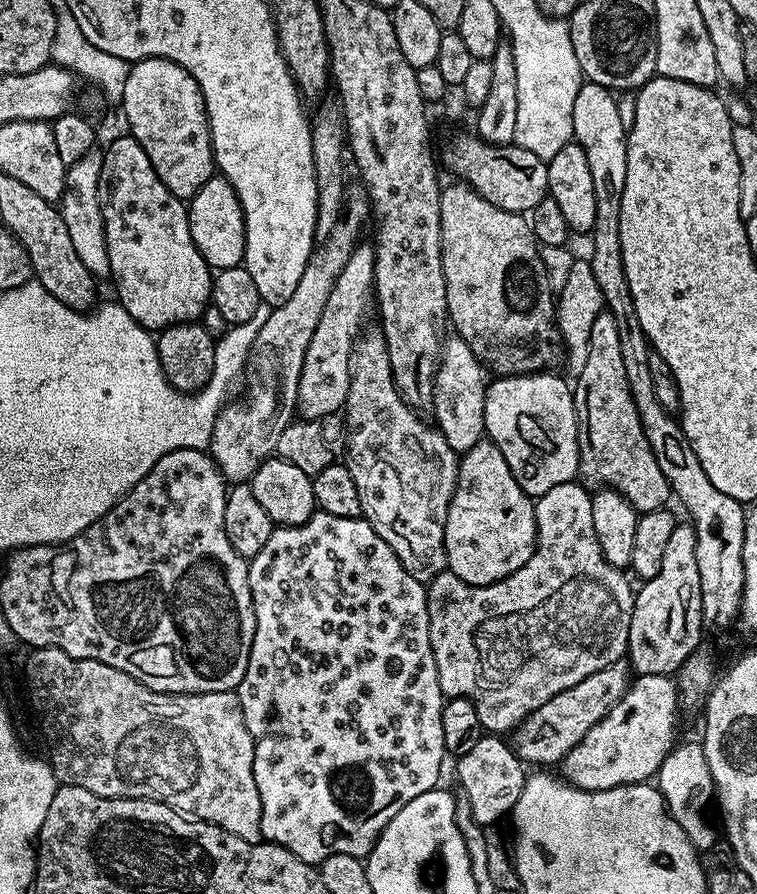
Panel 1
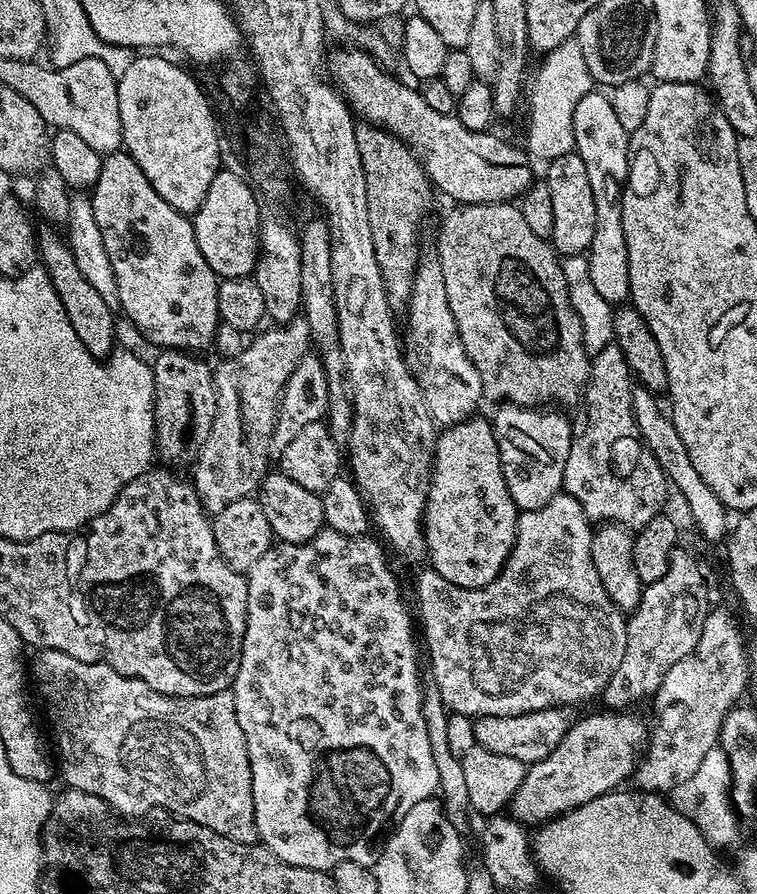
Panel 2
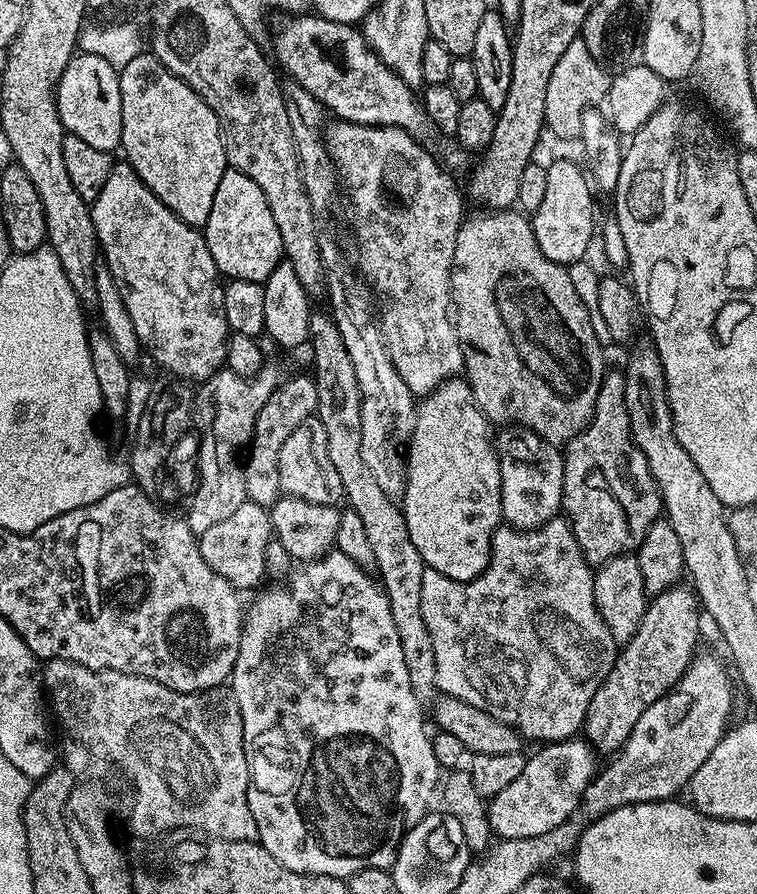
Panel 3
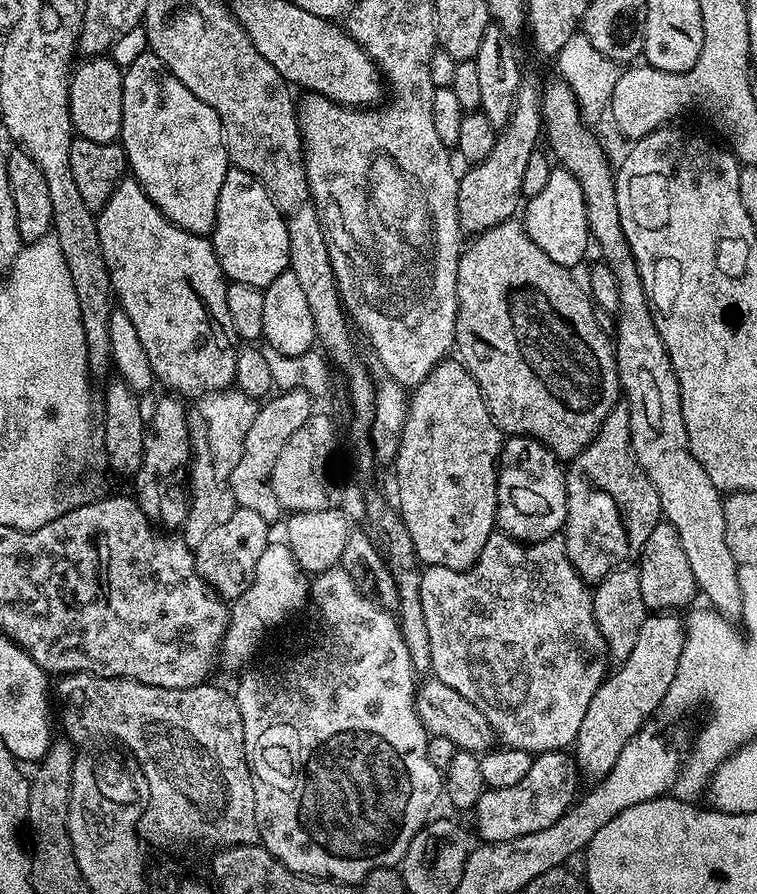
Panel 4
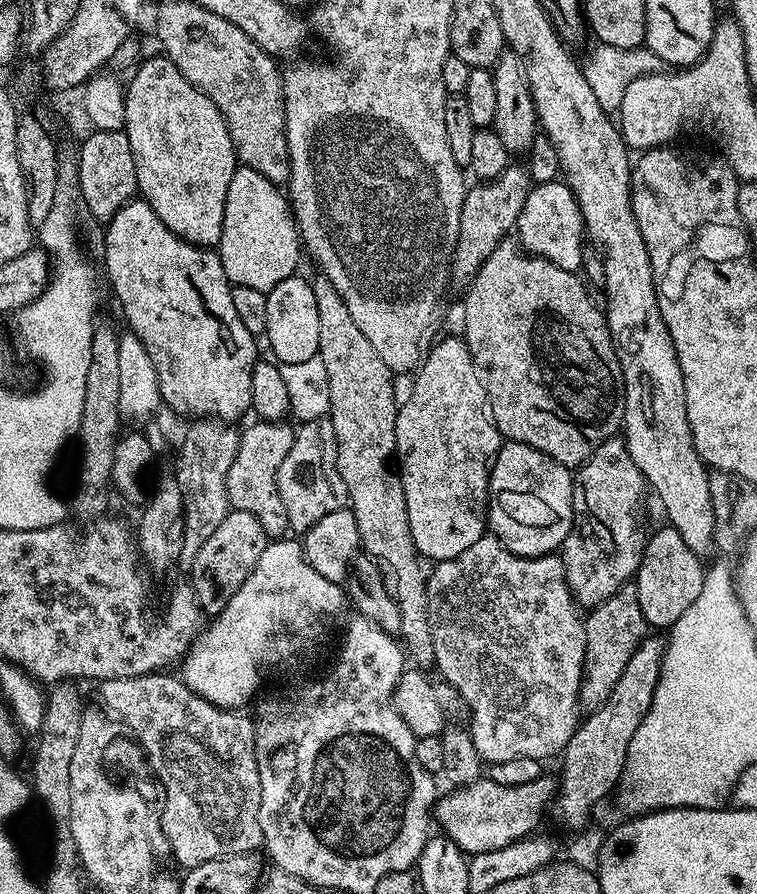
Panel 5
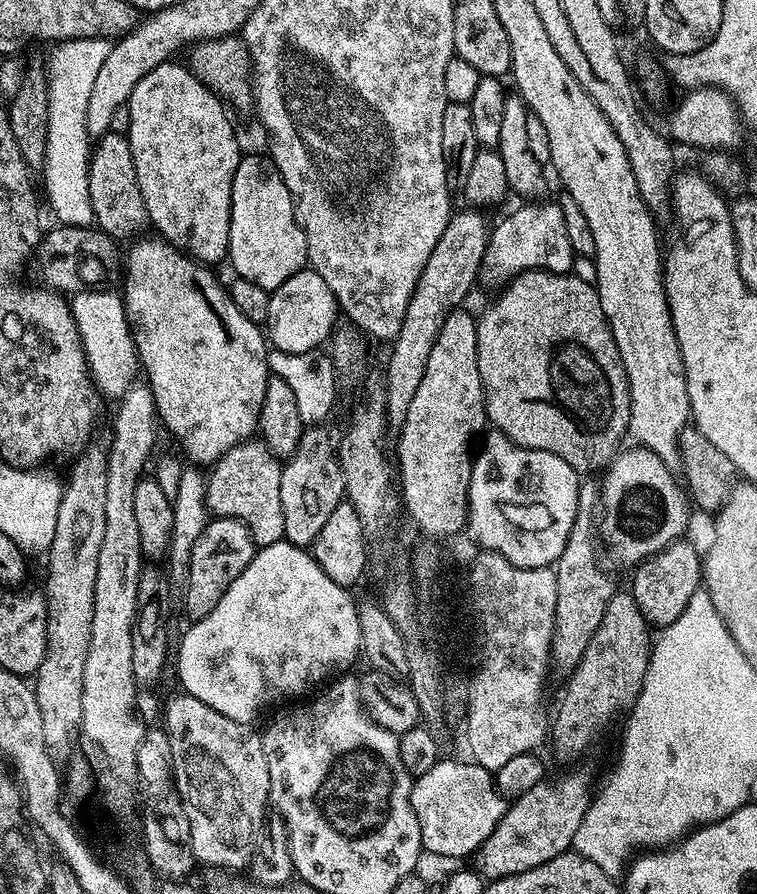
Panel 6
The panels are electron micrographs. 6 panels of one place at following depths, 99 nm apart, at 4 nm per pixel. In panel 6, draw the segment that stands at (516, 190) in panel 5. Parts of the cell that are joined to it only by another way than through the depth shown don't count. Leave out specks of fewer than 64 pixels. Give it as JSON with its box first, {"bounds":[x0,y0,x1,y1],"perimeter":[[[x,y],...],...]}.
{"bounds":[382,207,490,425],"perimeter":[[[475,207],[465,209],[465,212],[453,211],[446,230],[442,230],[442,238],[438,238],[438,246],[434,246],[434,254],[430,254],[426,270],[414,288],[410,306],[406,308],[406,318],[402,320],[402,330],[391,341],[392,353],[388,356],[388,369],[382,381],[389,425],[404,423],[410,401],[422,383],[422,374],[426,374],[426,362],[430,362],[430,350],[434,350],[434,342],[438,342],[442,322],[446,322],[448,315],[463,305],[460,303],[471,294],[472,287],[477,287],[480,279],[480,267],[490,235],[490,220],[488,224],[487,218],[480,213],[483,211]]]}

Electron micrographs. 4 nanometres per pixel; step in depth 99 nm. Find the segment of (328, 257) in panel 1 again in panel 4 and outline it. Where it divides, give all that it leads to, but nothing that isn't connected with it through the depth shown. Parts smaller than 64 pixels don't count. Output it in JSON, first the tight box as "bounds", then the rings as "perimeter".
{"bounds":[182,390,257,550],"perimeter":[[[221,390],[218,392],[205,392],[195,397],[187,405],[188,414],[188,440],[192,443],[192,458],[190,461],[190,503],[188,517],[182,529],[182,539],[189,548],[195,550],[214,530],[214,526],[222,526],[226,518],[230,518],[232,511],[238,506],[232,497],[230,474],[234,474],[234,466],[238,466],[238,458],[242,458],[242,446],[246,442],[246,433],[250,431],[250,422],[256,417],[257,401],[251,400],[245,392],[239,390]]]}

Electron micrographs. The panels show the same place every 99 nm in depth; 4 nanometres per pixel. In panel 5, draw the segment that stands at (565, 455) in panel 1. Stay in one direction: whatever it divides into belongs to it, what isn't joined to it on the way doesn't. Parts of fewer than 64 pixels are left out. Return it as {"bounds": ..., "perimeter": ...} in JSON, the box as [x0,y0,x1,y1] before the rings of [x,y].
{"bounds":[488,440,572,556],"perimeter":[[[513,440],[501,443],[488,474],[488,523],[491,535],[515,556],[555,553],[570,534],[572,478],[566,465]]]}

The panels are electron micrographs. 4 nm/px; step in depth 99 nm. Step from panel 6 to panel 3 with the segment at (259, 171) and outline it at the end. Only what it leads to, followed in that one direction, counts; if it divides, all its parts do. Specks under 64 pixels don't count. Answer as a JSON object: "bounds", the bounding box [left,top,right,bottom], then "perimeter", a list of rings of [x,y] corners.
{"bounds":[202,168,284,284],"perimeter":[[[225,168],[202,235],[210,250],[210,258],[214,258],[214,266],[221,277],[228,280],[263,284],[284,260],[282,234],[278,234],[278,226],[274,222],[274,214],[270,214],[270,202],[266,202],[266,194],[262,194],[254,178],[246,178],[246,174],[236,168]]]}

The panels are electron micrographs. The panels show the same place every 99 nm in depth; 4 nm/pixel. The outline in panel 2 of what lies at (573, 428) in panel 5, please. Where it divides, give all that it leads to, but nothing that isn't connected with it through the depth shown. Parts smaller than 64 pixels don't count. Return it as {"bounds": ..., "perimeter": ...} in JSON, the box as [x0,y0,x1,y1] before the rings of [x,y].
{"bounds":[434,203,590,408],"perimeter":[[[515,203],[452,206],[440,224],[434,255],[442,266],[450,314],[458,326],[462,346],[481,375],[483,395],[489,400],[523,408],[575,405],[586,382],[590,357],[583,344],[582,322],[571,308],[561,257],[548,240],[538,238]]]}

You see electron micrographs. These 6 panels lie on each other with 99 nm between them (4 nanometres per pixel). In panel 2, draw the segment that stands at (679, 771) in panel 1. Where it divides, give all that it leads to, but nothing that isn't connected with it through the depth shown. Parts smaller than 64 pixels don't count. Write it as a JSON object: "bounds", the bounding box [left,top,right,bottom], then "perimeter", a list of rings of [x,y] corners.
{"bounds":[670,746,738,850],"perimeter":[[[717,746],[710,750],[710,754],[706,754],[706,758],[702,758],[702,766],[698,766],[698,770],[694,770],[694,774],[686,778],[686,782],[672,789],[670,800],[683,816],[690,818],[690,822],[698,826],[698,830],[713,848],[723,850],[727,844],[736,840],[738,813],[732,802],[731,791],[732,771],[726,754]]]}

